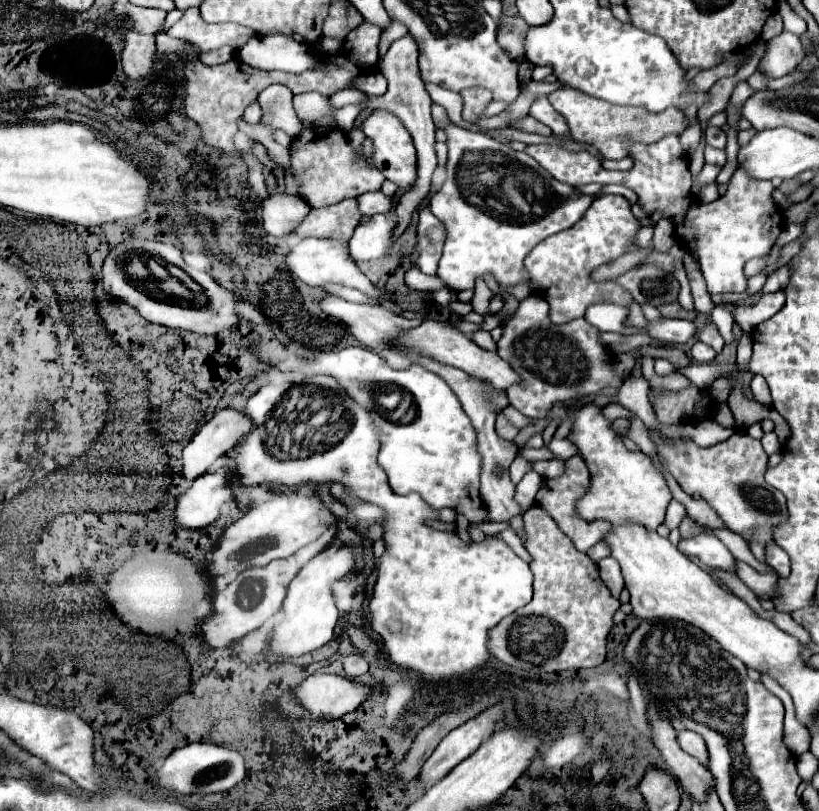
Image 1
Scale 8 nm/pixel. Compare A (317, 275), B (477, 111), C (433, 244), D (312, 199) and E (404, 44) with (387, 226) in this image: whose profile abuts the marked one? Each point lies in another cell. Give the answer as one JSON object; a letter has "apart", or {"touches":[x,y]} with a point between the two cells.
{"A":{"touches":[350,254]},"B":"apart","C":"apart","D":"apart","E":{"touches":[393,229]}}

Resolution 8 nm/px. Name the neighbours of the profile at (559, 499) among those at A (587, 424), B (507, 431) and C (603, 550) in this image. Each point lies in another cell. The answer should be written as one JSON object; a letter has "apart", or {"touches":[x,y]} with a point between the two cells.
{"A":{"touches":[585,495]},"B":"apart","C":{"touches":[593,545]}}

